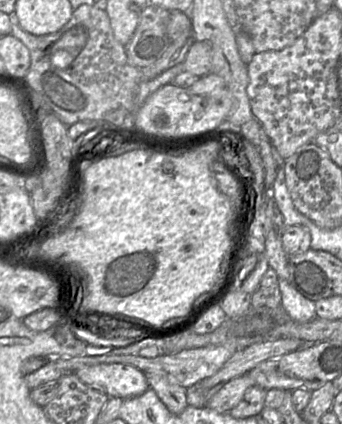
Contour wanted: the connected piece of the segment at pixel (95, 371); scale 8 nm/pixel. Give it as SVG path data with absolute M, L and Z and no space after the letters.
M129 364L88 365L76 370L75 374L82 382L109 397L126 399L140 395L149 389L145 373Z

